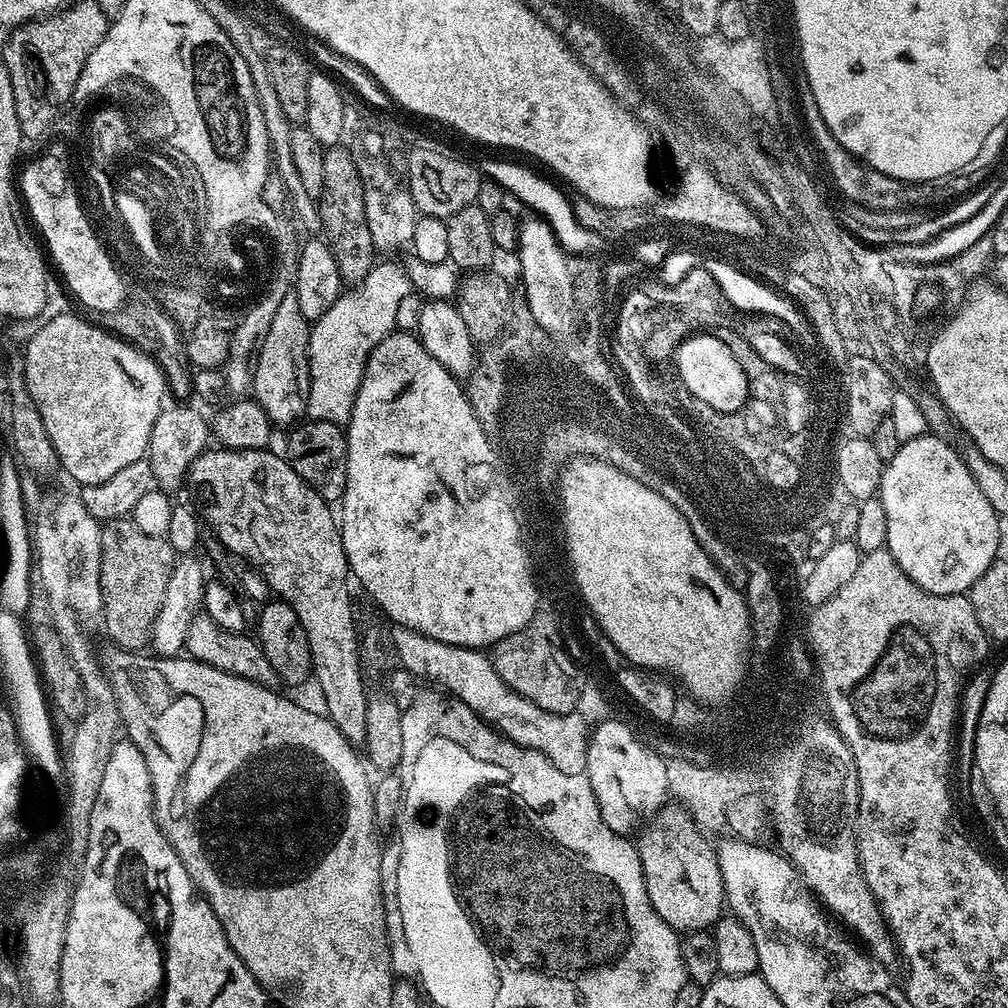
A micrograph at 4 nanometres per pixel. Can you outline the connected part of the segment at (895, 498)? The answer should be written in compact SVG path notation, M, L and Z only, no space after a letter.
M925 434L901 443L898 454L885 463L878 495L882 506L886 506L886 547L894 554L898 566L902 566L904 573L922 590L959 596L967 593L973 582L997 559L1002 520L994 506L986 502L986 494L978 490L961 453L936 436Z

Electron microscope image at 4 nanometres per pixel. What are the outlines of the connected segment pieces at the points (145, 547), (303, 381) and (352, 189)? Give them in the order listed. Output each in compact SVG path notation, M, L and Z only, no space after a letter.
M131 519L109 520L101 527L102 558L102 628L108 631L115 647L120 650L144 650L149 647L152 627L162 609L160 598L177 562L178 553L167 536L142 534Z
M288 291L279 303L271 319L270 328L266 331L256 355L251 395L257 404L266 410L273 425L288 424L292 426L305 415L308 401L308 333L310 322L298 306L295 291Z
M343 143L335 144L332 148L325 148L322 163L326 178L324 189L318 198L321 220L324 223L322 232L326 237L326 243L332 248L345 285L360 284L362 278L366 278L366 274L370 274L374 266L370 226L366 226L366 202L364 201L362 174L358 174L358 166L350 150Z

